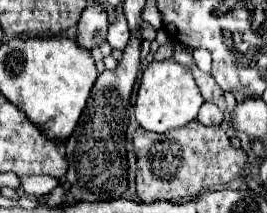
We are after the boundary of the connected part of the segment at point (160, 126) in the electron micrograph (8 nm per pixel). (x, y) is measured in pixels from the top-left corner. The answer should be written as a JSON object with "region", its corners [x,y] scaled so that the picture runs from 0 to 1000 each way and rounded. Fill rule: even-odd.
{"region":[[[573,282],[528,347],[528,394],[513,423],[506,545],[513,573],[566,620],[625,620],[640,601],[678,601],[738,554],[738,526],[760,488],[760,451],[723,376],[723,347],[700,310],[655,282]]]}

